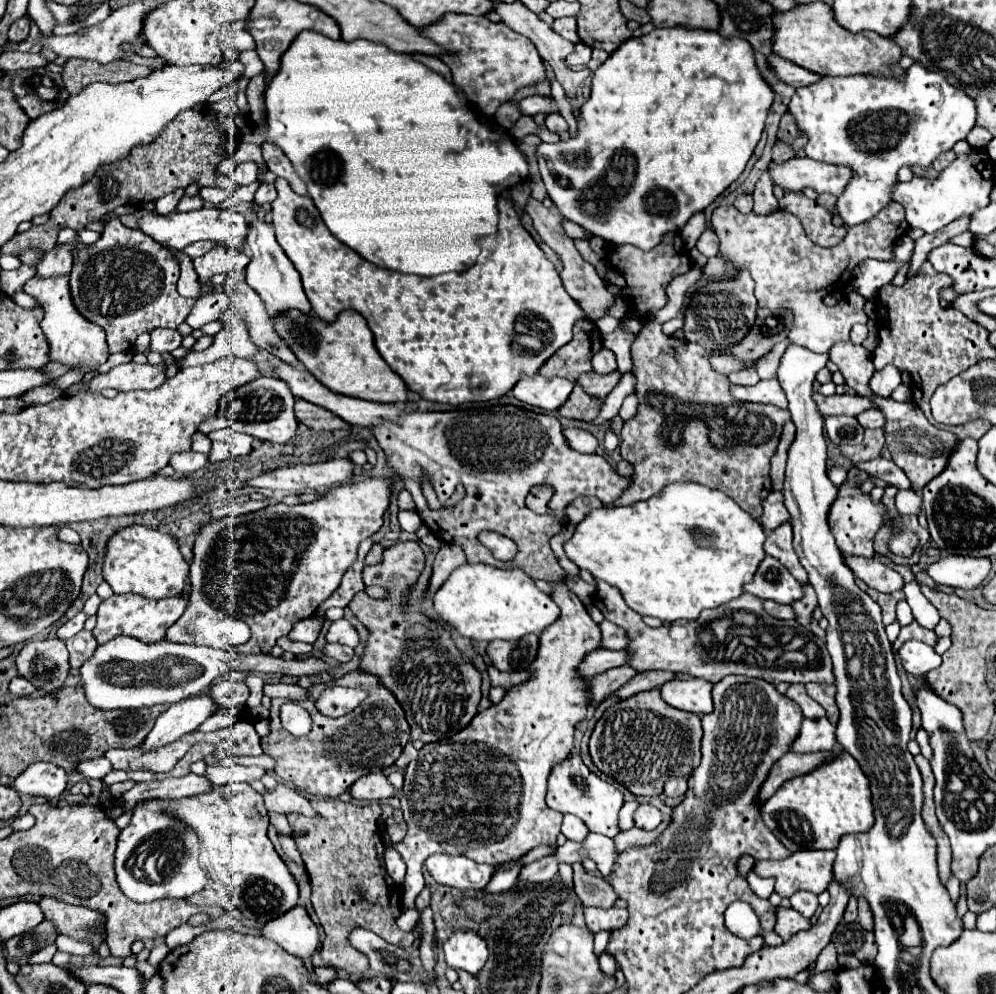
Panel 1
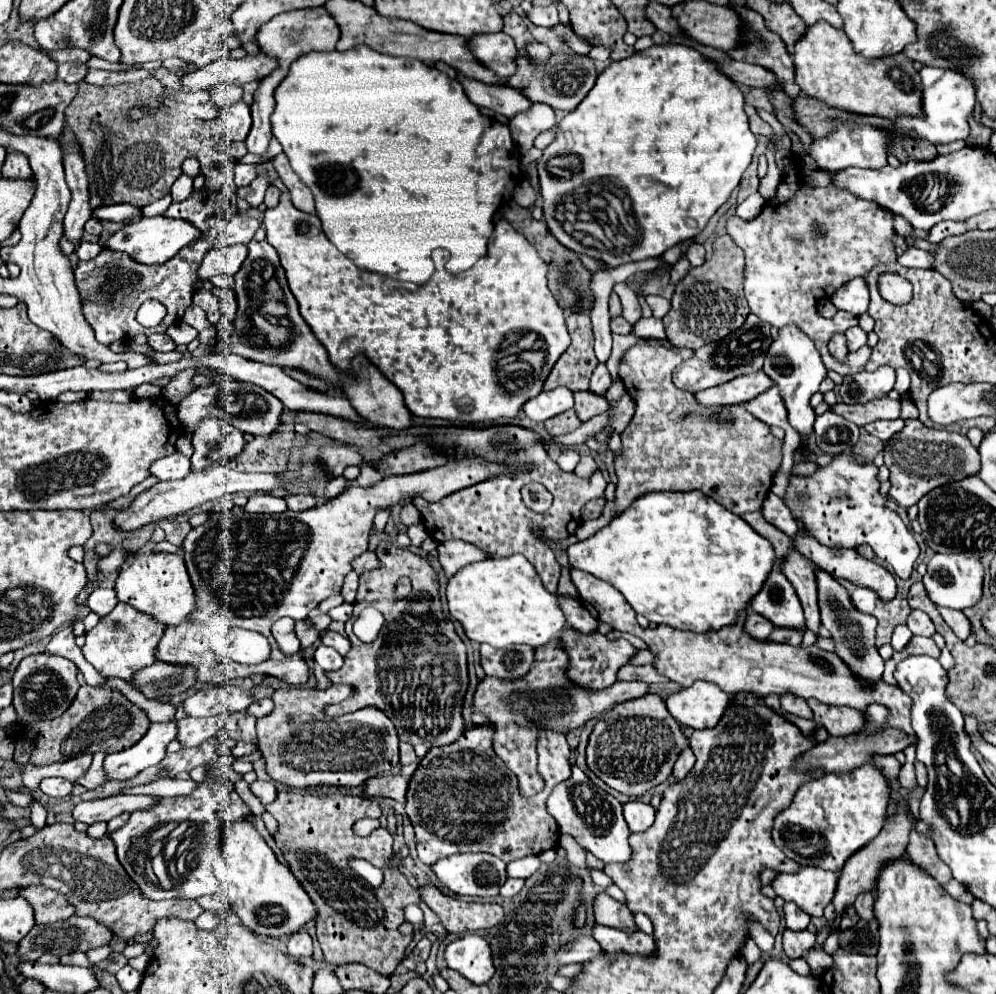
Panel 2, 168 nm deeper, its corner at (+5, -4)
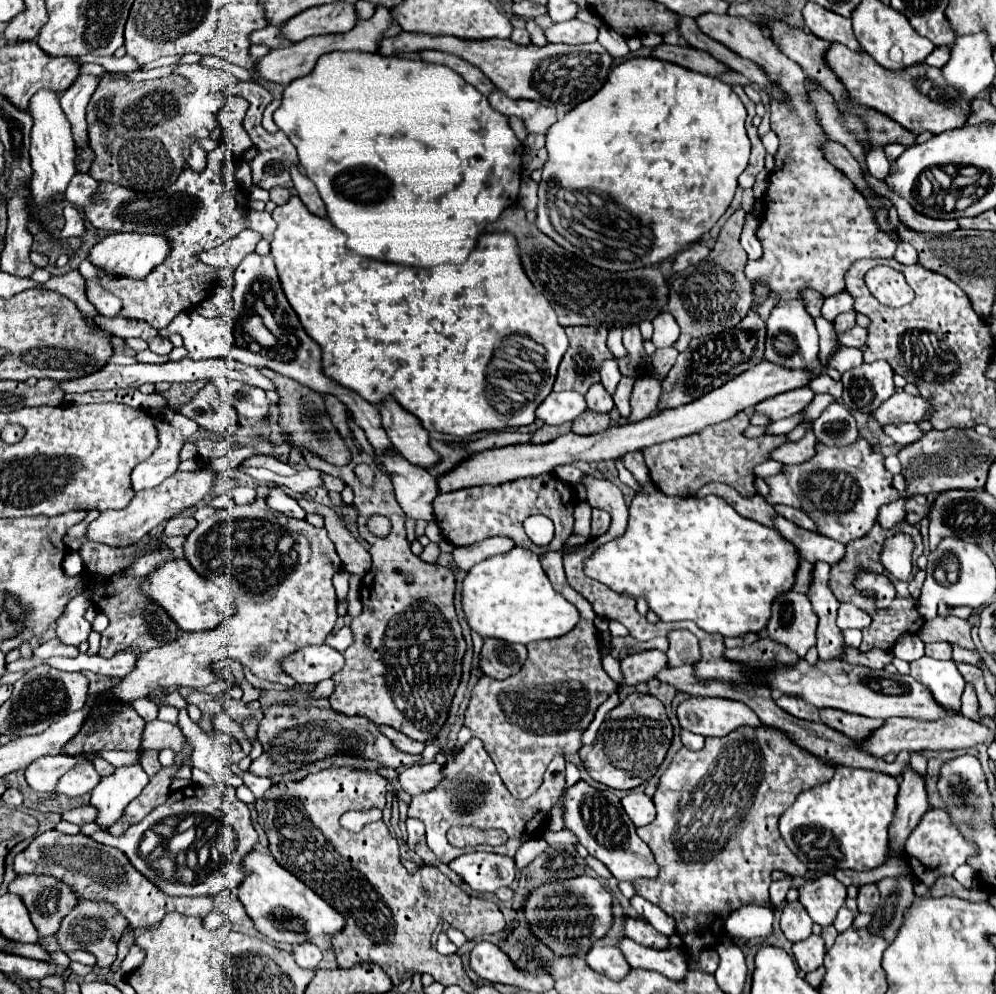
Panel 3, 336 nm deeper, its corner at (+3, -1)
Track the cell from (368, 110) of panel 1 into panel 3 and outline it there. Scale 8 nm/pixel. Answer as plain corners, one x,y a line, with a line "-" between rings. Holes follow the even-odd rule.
333,51
329,55
321,55
317,59
315,69
301,79
289,83
283,91
283,99
279,109
273,115
277,127
289,137
289,141
297,149
297,157
305,175
315,183
325,207
329,221
347,233
347,247
361,257
377,259
385,263
395,263
403,267
421,267
429,269
445,263
465,263
469,259
473,247
477,247
477,237
481,231
495,221
503,209
517,201
519,181
521,181
521,155
523,145
515,137
513,129
505,115
497,113
491,105
487,105
487,97
481,95
473,85
465,83
453,69
445,65
433,65
427,61
403,59
403,57
387,57
381,53
361,53
361,51

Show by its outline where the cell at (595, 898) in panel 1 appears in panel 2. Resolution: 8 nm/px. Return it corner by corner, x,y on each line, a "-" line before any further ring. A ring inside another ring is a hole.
599,894
593,908
595,908
595,920
597,920
599,924
603,924
603,926
611,926
611,928
623,930
623,932
627,932
627,934
633,934
633,932
639,930
639,928
635,926
633,912
631,912
625,904
613,900
613,898
607,896
607,894

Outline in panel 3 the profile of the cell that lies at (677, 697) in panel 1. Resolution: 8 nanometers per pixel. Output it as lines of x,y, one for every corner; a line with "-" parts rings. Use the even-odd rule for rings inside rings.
689,697
677,707
679,725
703,737
723,737
739,725
761,725
759,717
741,701
721,697

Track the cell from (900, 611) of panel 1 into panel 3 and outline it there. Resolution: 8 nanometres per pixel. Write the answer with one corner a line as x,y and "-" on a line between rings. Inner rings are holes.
903,633
893,647
893,655
903,659
903,661
913,661
923,657
923,641
919,639
917,633

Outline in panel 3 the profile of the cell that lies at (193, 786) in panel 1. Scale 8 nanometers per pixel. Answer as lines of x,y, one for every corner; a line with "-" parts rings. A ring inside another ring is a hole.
81,805
81,807
65,811
63,819
71,821
71,823
77,823
77,825
85,825
85,823
97,819
97,809
93,805

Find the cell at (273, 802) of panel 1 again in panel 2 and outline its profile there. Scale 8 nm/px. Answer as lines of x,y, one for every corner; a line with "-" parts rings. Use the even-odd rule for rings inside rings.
255,780
255,782
249,784
249,788
261,800
263,806
267,806
275,800
275,784
269,782
269,780

